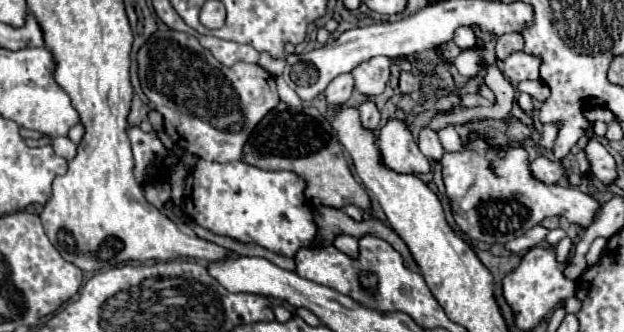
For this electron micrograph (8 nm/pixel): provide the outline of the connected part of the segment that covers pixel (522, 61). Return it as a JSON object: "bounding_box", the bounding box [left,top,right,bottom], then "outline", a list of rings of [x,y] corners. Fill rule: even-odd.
{"bounding_box":[502,52,540,82],"outline":[[[514,52],[512,56],[506,58],[506,66],[502,74],[512,82],[524,82],[524,80],[538,80],[538,70],[540,70],[540,60],[534,56],[528,56],[526,52]]]}

